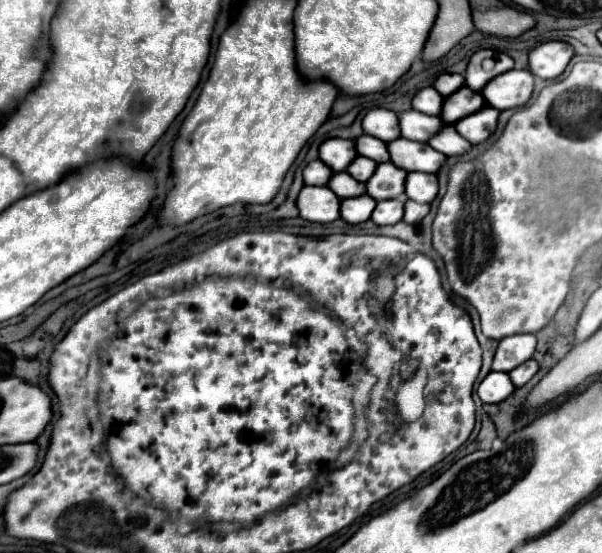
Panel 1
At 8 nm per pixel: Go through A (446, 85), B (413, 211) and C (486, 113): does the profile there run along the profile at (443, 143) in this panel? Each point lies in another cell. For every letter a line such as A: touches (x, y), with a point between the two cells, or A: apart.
A: apart
B: apart
C: touches (461, 134)

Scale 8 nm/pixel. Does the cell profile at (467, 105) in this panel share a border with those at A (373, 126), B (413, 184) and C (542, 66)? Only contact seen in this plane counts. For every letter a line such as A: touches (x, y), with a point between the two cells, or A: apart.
A: apart
B: apart
C: apart

